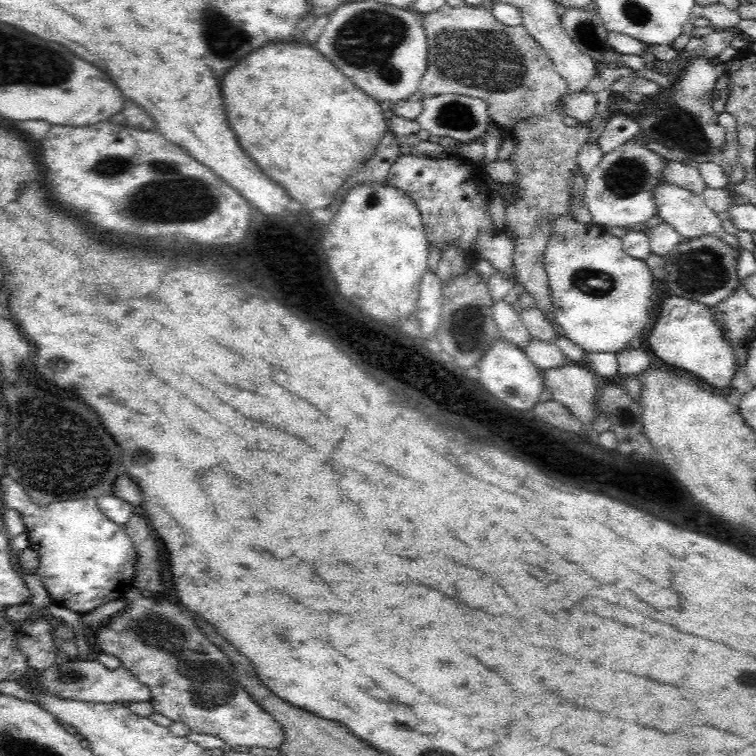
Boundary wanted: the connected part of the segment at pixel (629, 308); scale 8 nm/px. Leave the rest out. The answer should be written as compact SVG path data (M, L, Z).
M560 215L551 220L551 235L544 252L544 267L555 312L554 319L564 330L565 337L586 352L618 352L640 335L648 320L648 306L654 294L654 276L644 260L628 256L622 249L621 238L607 234L603 227L584 224L570 216Z

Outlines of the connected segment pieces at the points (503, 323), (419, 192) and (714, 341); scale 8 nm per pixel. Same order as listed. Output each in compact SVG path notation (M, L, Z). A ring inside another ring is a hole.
M502 298L494 302L492 313L500 336L510 344L515 344L518 348L526 351L531 334L522 323L520 314L512 308L512 305Z
M452 154L445 158L427 157L426 155L400 155L390 167L385 183L405 192L420 211L428 243L438 250L451 245L473 252L474 240L484 232L497 230L488 209L488 194L478 189L484 171L459 155Z
M669 296L662 302L647 348L655 364L693 375L700 383L710 385L712 389L730 387L738 370L734 361L734 347L723 336L714 307L680 296Z

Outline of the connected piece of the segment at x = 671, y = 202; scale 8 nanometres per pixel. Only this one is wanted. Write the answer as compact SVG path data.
M662 181L653 190L653 201L657 208L655 221L667 222L683 240L701 237L704 235L714 235L726 241L726 244L734 249L739 249L738 237L728 234L723 228L719 215L716 214L703 199L703 195L689 191L687 188Z

